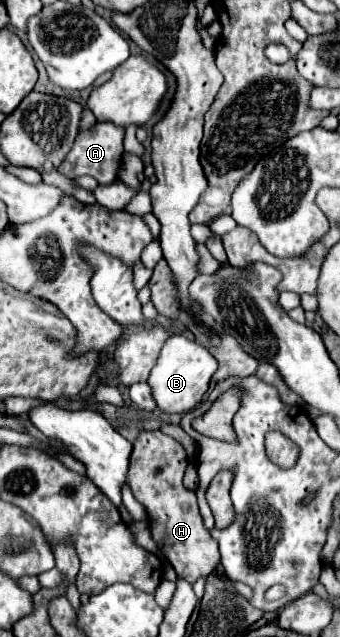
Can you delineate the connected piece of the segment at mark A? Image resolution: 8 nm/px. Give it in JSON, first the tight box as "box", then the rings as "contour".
{"box":[59,123,125,183],"contour":[[[97,123],[91,131],[79,131],[73,149],[65,157],[65,161],[59,167],[59,173],[65,173],[67,177],[71,175],[91,175],[99,183],[111,183],[117,177],[117,163],[123,153],[123,135],[125,129],[117,127],[115,123]]]}

